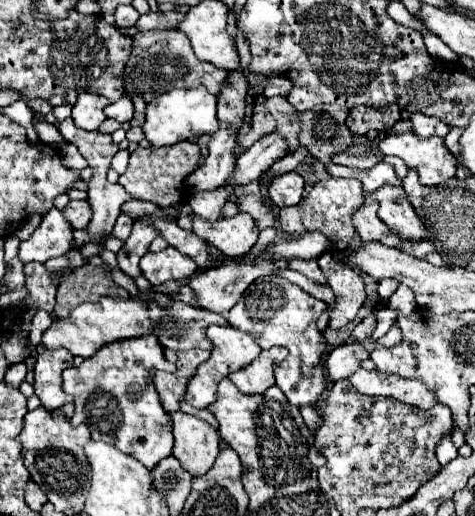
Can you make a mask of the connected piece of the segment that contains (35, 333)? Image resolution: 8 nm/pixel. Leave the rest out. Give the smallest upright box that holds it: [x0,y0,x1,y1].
[26,310,53,354]

